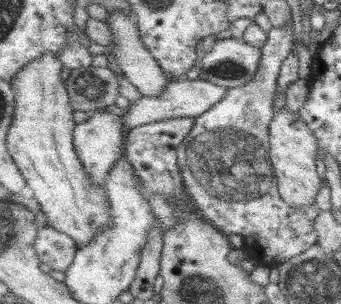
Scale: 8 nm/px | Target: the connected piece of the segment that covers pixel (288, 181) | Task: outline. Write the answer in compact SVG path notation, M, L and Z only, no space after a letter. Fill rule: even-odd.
M280 108L273 113L268 124L269 150L267 160L271 166L274 183L279 196L289 205L300 206L314 202L314 195L324 184L314 170L314 155L317 153L315 137L296 112Z

